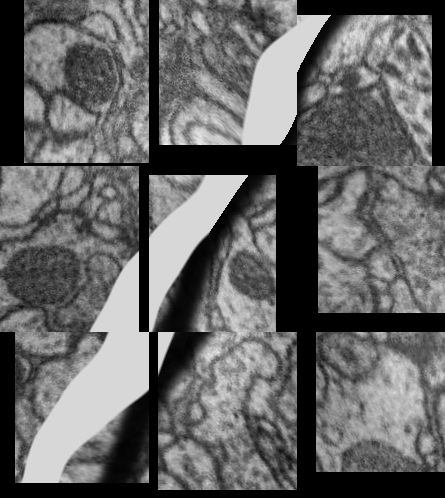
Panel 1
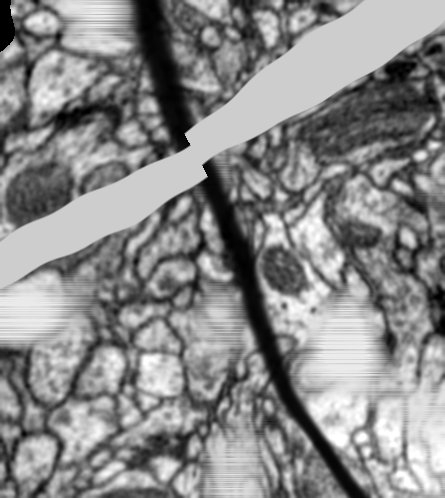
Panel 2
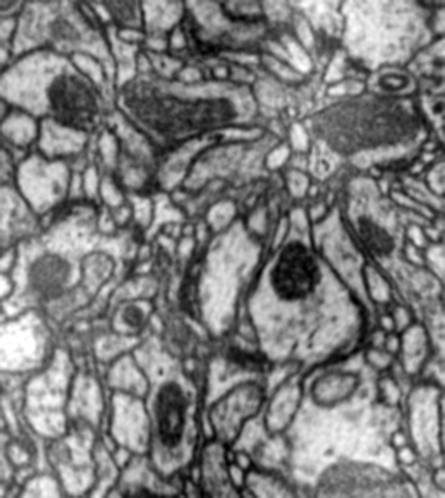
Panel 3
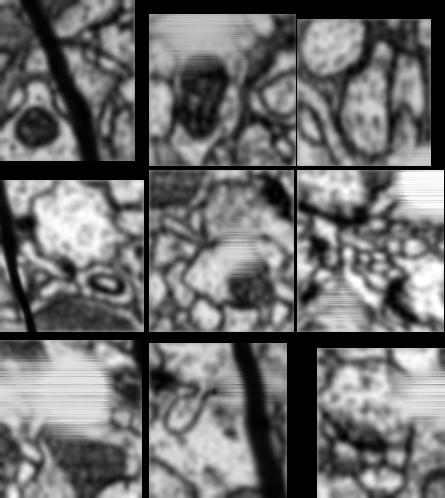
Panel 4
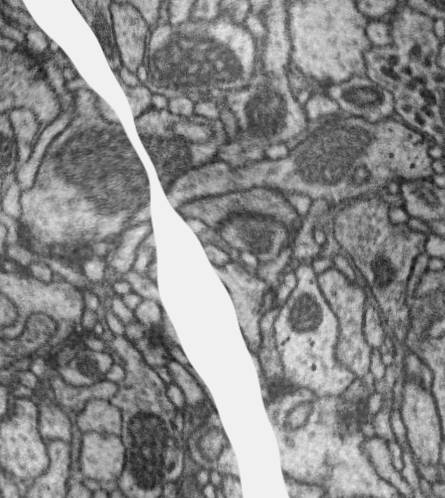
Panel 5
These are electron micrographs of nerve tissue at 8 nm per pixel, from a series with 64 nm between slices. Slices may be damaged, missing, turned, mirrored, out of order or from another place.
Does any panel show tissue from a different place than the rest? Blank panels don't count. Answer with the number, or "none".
none

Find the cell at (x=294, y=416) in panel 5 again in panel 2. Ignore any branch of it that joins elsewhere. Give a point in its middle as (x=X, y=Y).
(x=290, y=297)

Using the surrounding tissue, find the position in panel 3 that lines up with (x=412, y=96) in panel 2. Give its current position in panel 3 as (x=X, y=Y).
(x=404, y=111)

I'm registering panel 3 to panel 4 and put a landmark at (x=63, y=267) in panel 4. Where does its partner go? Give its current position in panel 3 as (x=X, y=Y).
(x=357, y=69)

